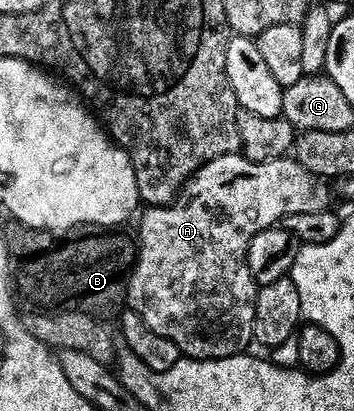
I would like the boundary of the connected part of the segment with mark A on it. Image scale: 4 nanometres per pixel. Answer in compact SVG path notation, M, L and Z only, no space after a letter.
M235 153L233 155L225 155L224 157L216 157L212 161L208 161L187 179L186 184L179 191L177 199L172 200L170 203L165 203L163 207L147 206L145 208L146 212L143 213L142 220L138 223L138 235L136 234L134 270L130 272L130 284L126 287L126 303L129 310L135 311L140 317L144 317L144 325L148 325L148 329L153 329L155 333L160 333L160 337L168 337L168 341L176 341L176 345L182 350L185 358L201 359L203 361L233 360L235 358L233 355L240 354L246 346L251 345L254 338L253 318L256 312L256 297L259 284L255 283L246 260L248 245L252 241L252 237L256 237L256 233L260 233L264 229L275 226L285 215L331 210L330 191L332 195L332 187L329 182L323 181L319 176L312 173L308 173L308 169L304 169L304 165L300 165L292 157L257 163L247 159L241 153Z

